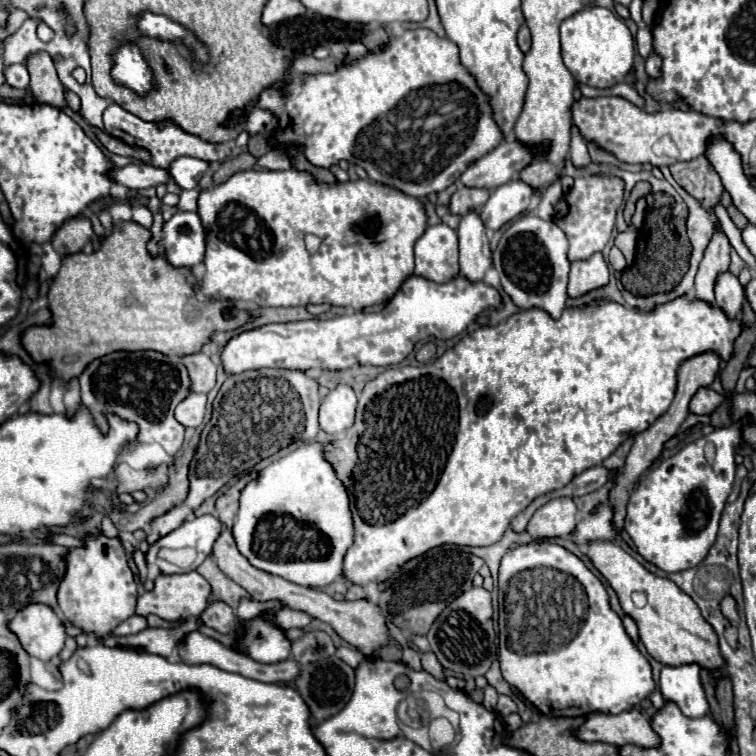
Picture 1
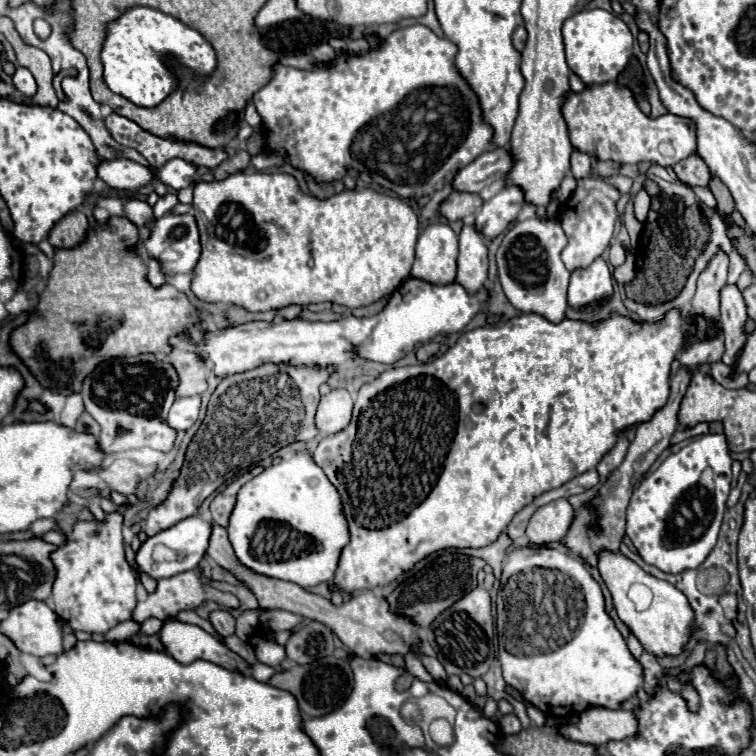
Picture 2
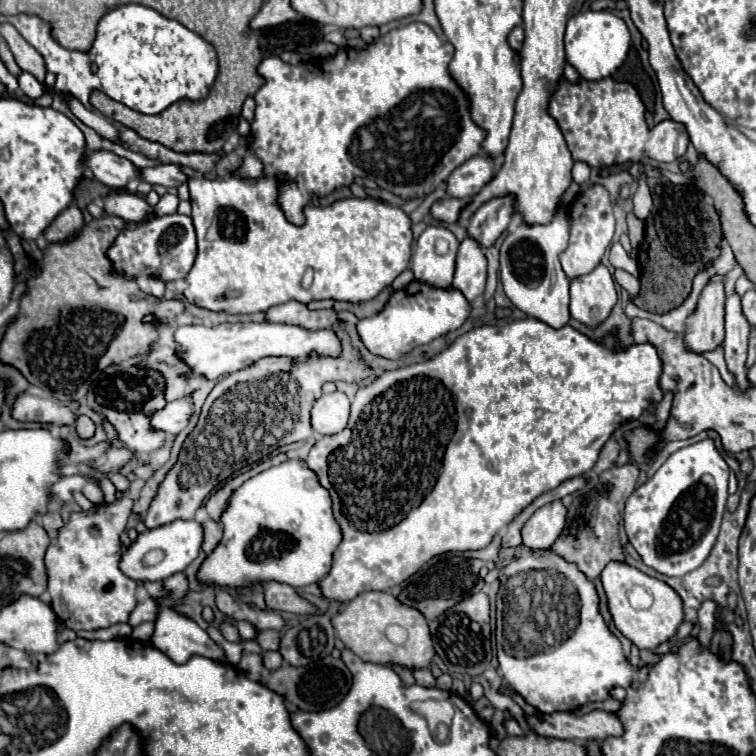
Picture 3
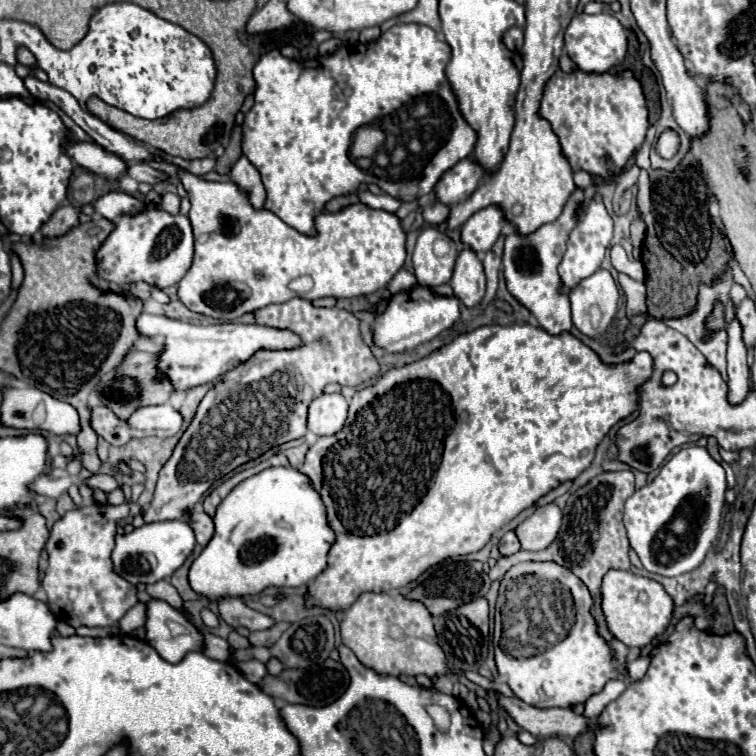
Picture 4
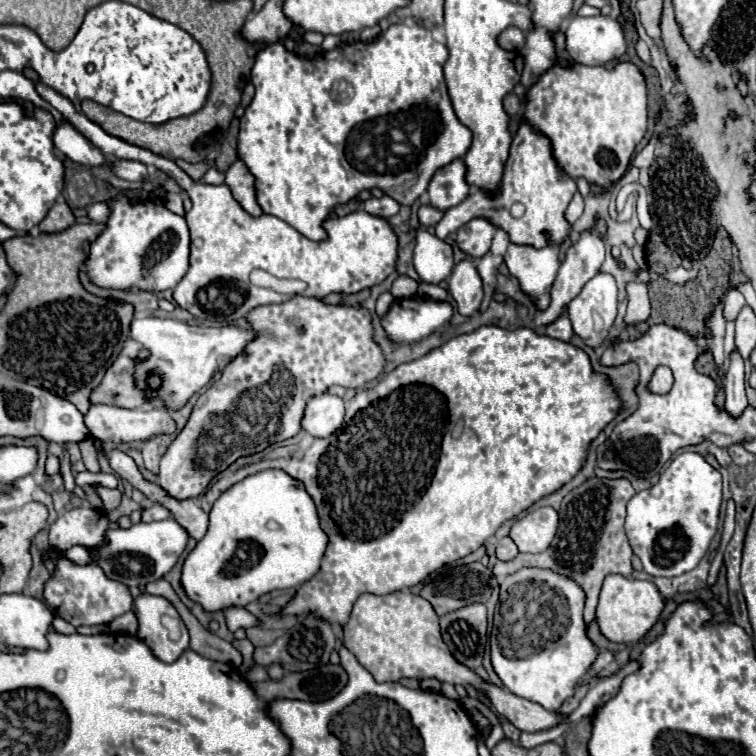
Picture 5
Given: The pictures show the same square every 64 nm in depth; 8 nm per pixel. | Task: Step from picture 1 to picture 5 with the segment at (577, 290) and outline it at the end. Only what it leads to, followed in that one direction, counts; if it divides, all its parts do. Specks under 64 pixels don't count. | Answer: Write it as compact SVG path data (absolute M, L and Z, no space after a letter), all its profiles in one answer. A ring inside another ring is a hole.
M596 274L570 302L568 318L574 334L590 348L604 344L616 318L616 282L610 274Z

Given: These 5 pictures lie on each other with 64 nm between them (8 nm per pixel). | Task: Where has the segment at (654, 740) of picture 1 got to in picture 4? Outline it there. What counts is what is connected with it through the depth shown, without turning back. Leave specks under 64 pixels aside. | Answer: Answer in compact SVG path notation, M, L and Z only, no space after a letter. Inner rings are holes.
M496 692L498 706L502 712L510 714L510 718L530 734L538 738L550 736L578 736L588 728L588 720L572 712L572 708L536 708L532 704L522 702L520 698L508 698Z

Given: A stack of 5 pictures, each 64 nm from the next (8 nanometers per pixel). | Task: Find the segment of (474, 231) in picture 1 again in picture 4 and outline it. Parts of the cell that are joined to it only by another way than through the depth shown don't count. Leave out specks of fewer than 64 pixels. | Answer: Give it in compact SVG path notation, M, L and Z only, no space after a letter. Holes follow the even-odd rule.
M462 250L454 274L450 280L450 286L454 290L454 296L466 306L474 308L478 302L484 298L484 288L486 288L486 278L482 270L482 262L478 260L478 254L472 250Z

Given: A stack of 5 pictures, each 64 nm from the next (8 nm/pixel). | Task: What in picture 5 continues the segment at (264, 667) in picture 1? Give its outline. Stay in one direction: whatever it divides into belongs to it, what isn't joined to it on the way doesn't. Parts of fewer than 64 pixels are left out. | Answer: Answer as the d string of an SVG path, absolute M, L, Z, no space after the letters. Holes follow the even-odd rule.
M140 594L132 602L132 612L136 612L138 618L138 632L136 636L148 644L152 654L162 662L174 662L186 648L188 648L188 632L182 626L182 636L178 642L172 642L168 638L168 630L160 624L160 616L168 614L174 618L180 618L172 602L168 602L162 596L152 594Z

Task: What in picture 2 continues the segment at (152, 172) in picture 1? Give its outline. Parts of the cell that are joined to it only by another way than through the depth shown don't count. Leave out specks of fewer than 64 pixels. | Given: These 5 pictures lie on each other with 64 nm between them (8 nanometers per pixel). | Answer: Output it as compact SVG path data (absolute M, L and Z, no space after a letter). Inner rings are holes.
M114 158L114 160L100 160L98 164L98 178L116 190L136 190L144 184L150 184L154 180L152 170L144 168L132 160L126 158Z

